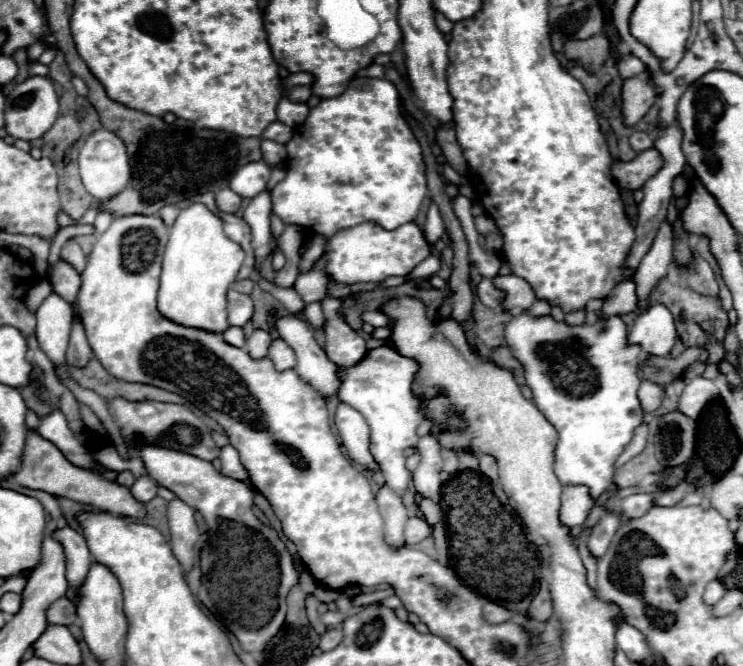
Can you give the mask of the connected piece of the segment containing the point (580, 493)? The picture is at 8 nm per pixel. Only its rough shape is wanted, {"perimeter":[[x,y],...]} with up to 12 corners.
{"perimeter":[[582,484],[564,486],[560,520],[580,526],[594,498]]}

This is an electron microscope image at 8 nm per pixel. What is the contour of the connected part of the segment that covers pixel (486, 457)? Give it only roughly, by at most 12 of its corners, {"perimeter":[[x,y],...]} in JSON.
{"perimeter":[[480,456],[480,470],[490,480],[498,480],[496,458]]}

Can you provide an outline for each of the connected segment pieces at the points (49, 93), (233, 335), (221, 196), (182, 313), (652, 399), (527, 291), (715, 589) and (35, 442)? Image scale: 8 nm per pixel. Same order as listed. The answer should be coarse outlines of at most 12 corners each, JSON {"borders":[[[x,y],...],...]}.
{"borders":[[[30,76],[6,98],[16,140],[44,136],[58,118],[52,80]],[[230,326],[224,334],[228,344],[242,348],[246,344],[242,328]],[[230,188],[216,192],[222,212],[236,212],[242,198]],[[204,204],[180,210],[158,308],[224,332],[242,248]],[[644,380],[640,398],[644,412],[654,412],[662,402],[664,390]],[[496,276],[506,292],[504,308],[528,310],[536,294],[520,276]],[[720,580],[708,584],[704,592],[706,604],[716,604],[726,586]],[[28,430],[26,488],[92,504],[118,516],[146,514],[128,488],[70,464]]]}

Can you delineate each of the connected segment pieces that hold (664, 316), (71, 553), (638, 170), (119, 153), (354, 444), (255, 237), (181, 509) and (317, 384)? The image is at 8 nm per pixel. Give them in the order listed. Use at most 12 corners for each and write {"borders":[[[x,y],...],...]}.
{"borders":[[[664,304],[642,310],[630,332],[646,354],[668,356],[676,340]],[[70,526],[52,536],[64,548],[72,588],[84,580],[92,554],[86,538]],[[648,148],[630,162],[616,160],[620,188],[638,190],[662,168],[660,152]],[[98,128],[80,150],[82,184],[96,200],[132,174],[126,144]],[[340,404],[336,428],[348,456],[368,472],[370,428],[360,412]],[[268,190],[254,196],[244,210],[252,228],[256,266],[272,250]],[[168,502],[172,552],[190,572],[200,532],[194,508]],[[306,320],[276,322],[296,352],[298,376],[324,400],[338,394],[340,366],[314,338]]]}

